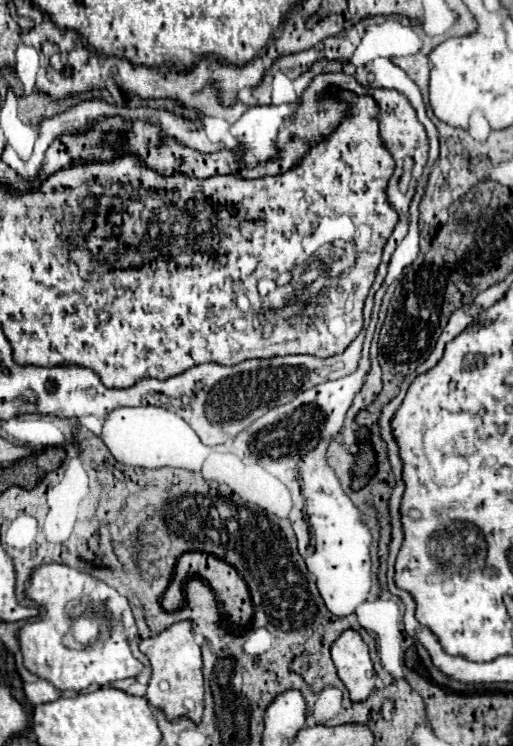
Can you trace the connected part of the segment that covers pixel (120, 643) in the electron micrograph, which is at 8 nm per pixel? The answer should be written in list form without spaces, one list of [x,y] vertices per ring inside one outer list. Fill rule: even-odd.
[[[54,563],[54,565],[42,565],[30,581],[30,587],[26,589],[26,595],[36,601],[42,609],[44,615],[38,621],[26,623],[18,637],[20,637],[20,647],[24,655],[24,665],[28,671],[34,675],[50,681],[58,689],[66,691],[84,691],[90,685],[108,685],[110,681],[116,679],[126,679],[126,677],[136,677],[142,671],[142,663],[132,655],[128,639],[136,637],[136,623],[130,611],[130,605],[126,597],[122,597],[116,589],[106,585],[100,579],[94,579],[88,573],[80,573],[76,569],[70,569],[66,565]],[[100,599],[100,603],[106,605],[106,609],[116,615],[116,631],[100,643],[94,645],[80,645],[70,641],[68,631],[72,625],[72,609],[84,601]]]

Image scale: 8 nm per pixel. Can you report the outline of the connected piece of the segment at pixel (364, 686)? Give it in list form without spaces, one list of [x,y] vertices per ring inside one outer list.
[[[344,631],[332,645],[332,659],[338,677],[350,691],[352,701],[364,701],[376,683],[376,671],[370,659],[370,649],[358,631]]]

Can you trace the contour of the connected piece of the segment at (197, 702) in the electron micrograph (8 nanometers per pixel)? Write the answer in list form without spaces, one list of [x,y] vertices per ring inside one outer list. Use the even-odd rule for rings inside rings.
[[[178,621],[174,625],[170,625],[168,629],[164,629],[162,633],[158,633],[156,637],[148,637],[140,643],[140,651],[150,659],[152,665],[152,679],[148,683],[148,701],[162,709],[166,713],[168,719],[176,719],[176,717],[190,717],[194,723],[200,723],[202,719],[202,711],[204,711],[204,679],[202,679],[202,655],[200,655],[200,645],[196,645],[194,641],[194,633],[192,633],[192,621]],[[160,681],[168,681],[168,689],[162,691],[160,689]]]

